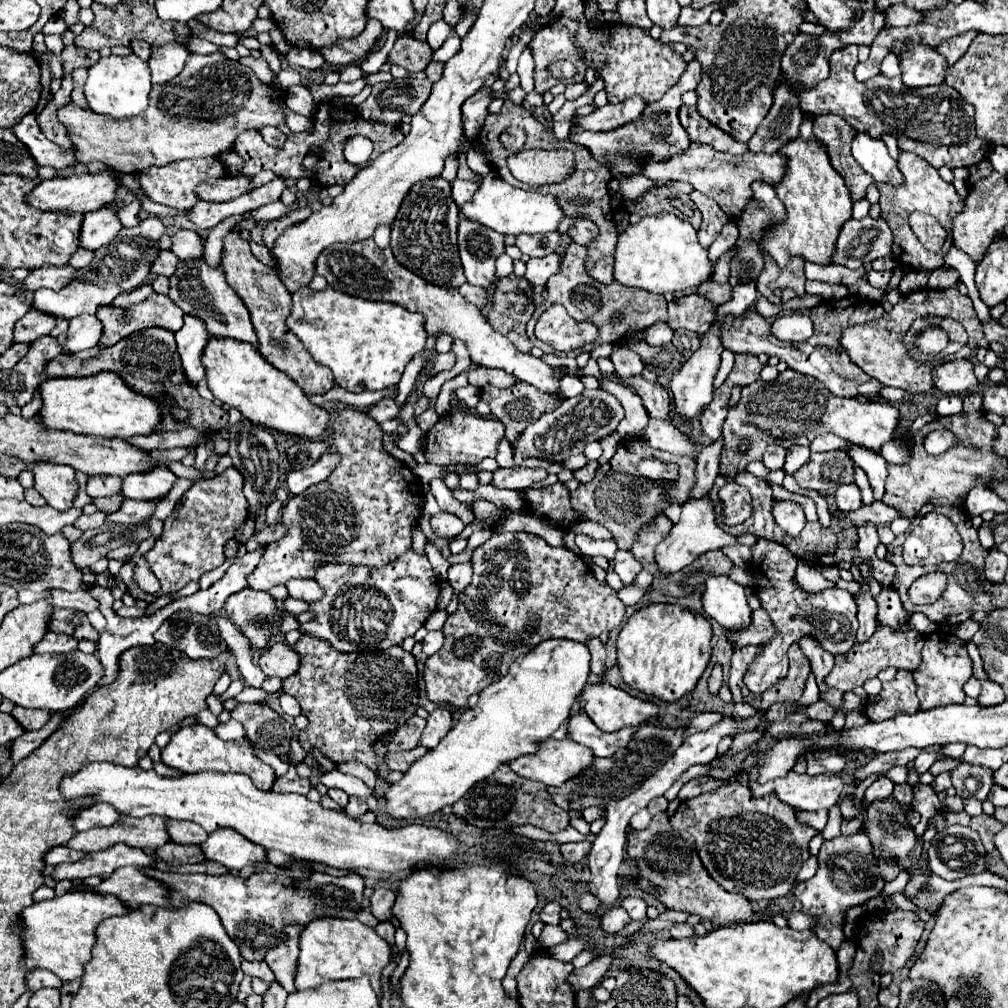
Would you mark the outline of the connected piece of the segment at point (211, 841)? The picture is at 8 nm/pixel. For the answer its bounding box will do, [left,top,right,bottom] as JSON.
[201,828,269,870]

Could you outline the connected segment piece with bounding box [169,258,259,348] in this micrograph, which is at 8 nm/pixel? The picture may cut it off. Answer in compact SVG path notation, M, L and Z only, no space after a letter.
M203 258L189 260L179 264L177 272L171 276L171 292L169 298L183 308L185 314L199 316L205 324L211 336L219 338L235 338L253 344L253 348L259 346L253 324L249 320L249 310L245 308L243 300L235 294L235 290L227 284L223 268L209 268Z

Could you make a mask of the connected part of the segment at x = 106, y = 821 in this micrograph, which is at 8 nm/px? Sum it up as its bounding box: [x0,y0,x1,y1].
[75,804,125,832]

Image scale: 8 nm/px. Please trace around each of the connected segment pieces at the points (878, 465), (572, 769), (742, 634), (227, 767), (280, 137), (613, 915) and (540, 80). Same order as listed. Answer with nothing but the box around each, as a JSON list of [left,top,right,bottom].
[[847,440,887,501],[511,738,595,786],[727,608,775,646],[161,724,277,790],[261,126,287,146],[601,904,631,934],[531,16,585,94]]

